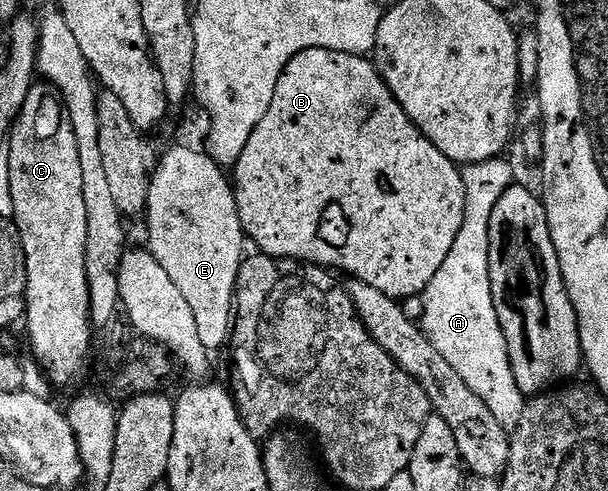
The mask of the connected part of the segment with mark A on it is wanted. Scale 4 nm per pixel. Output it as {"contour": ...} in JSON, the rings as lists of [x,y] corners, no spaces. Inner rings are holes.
{"contour":[[[505,158],[467,164],[461,168],[463,190],[467,206],[463,210],[463,226],[459,226],[459,238],[451,246],[451,254],[439,266],[435,278],[425,287],[421,301],[420,327],[425,337],[451,362],[459,378],[483,398],[487,410],[495,414],[499,426],[507,430],[519,426],[527,398],[515,382],[515,370],[511,370],[511,358],[507,350],[507,338],[503,338],[503,326],[499,326],[499,314],[493,305],[491,274],[489,273],[489,227],[491,210],[495,202],[515,183],[513,168]]]}

